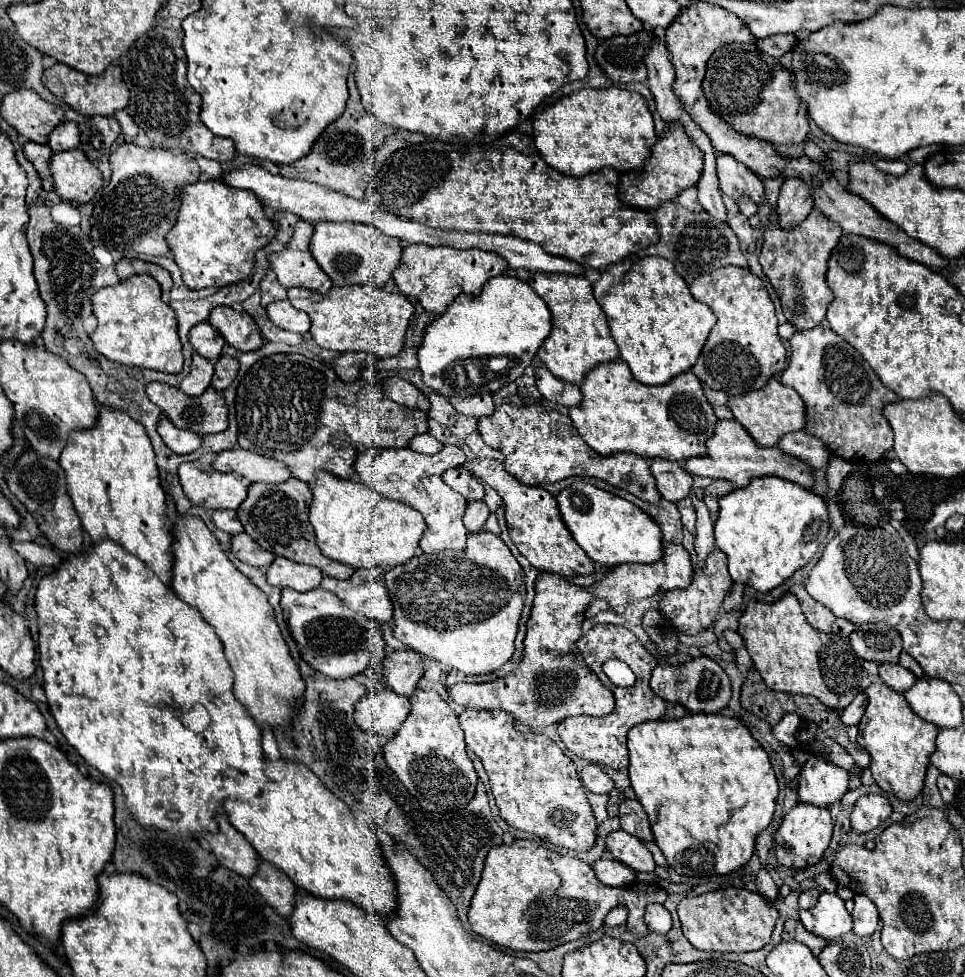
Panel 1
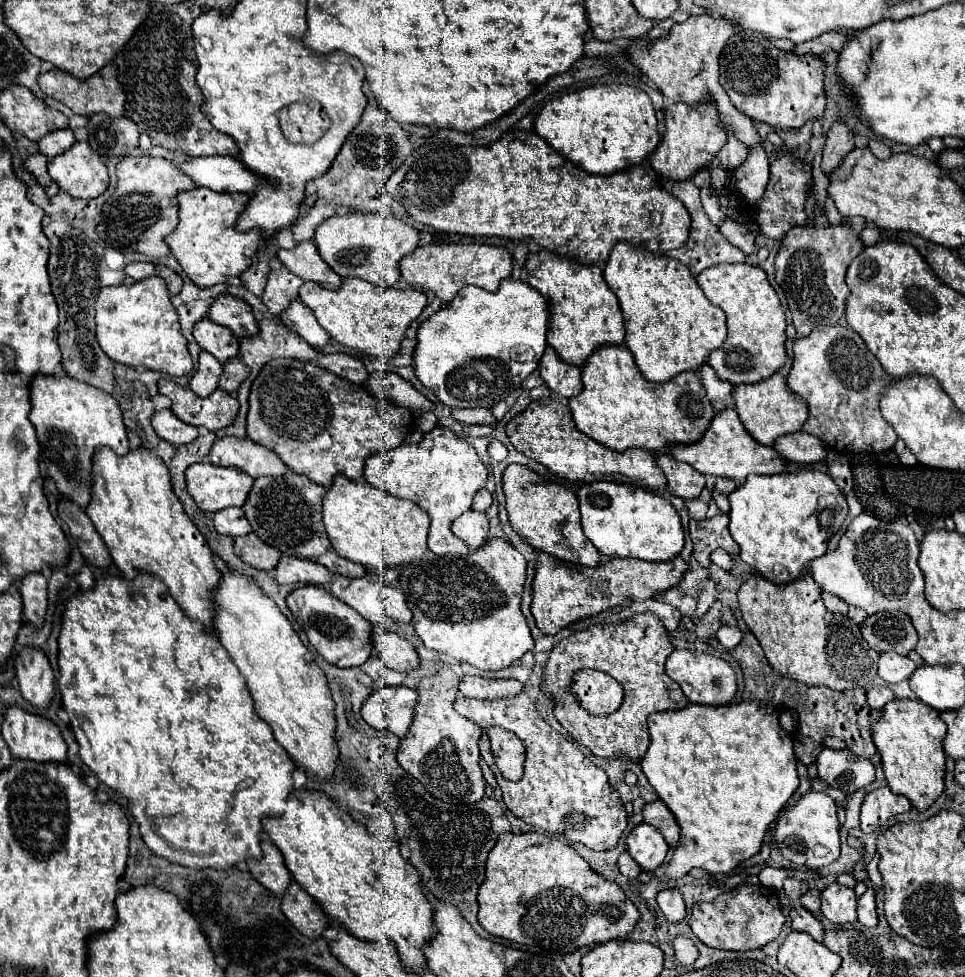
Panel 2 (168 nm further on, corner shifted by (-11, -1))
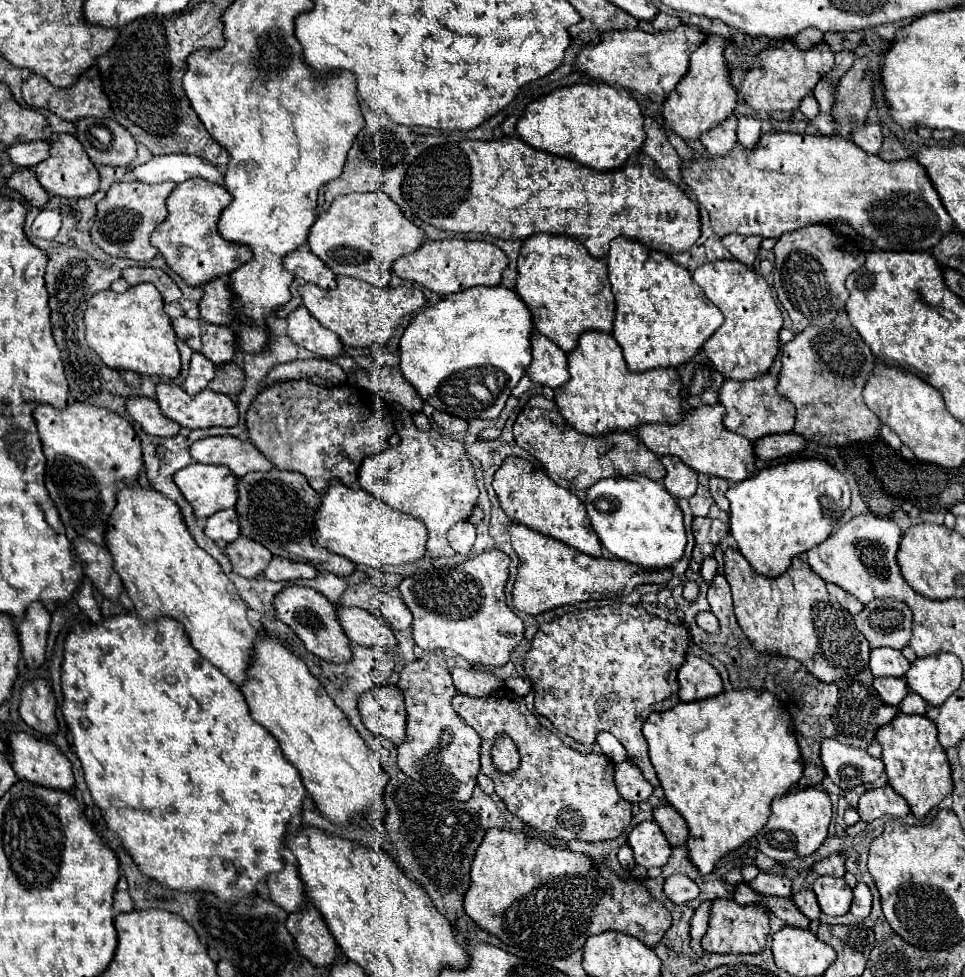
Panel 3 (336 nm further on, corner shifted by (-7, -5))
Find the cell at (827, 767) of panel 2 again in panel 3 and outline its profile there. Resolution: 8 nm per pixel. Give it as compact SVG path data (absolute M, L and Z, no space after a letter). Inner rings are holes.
M832 738L822 740L820 758L826 776L844 792L860 784L870 784L884 772L882 760L872 758L866 750L848 748Z

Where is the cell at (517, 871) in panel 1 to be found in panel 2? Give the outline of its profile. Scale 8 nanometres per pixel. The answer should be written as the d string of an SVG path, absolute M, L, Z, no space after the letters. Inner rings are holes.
M500 834L486 860L486 878L478 890L480 926L504 940L540 946L558 954L568 954L580 946L594 946L614 938L626 938L636 926L636 906L616 882L596 874L590 864L568 844L538 834Z

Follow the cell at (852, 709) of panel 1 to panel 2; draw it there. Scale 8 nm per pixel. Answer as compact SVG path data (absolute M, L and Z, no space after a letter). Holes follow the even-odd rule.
M874 686L870 692L868 692L868 704L870 708L884 708L886 702L894 700L896 694L888 688L888 686Z

